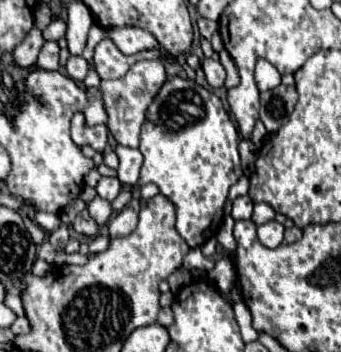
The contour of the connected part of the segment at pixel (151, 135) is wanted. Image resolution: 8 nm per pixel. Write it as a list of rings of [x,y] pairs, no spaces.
[[[175,77],[167,81],[159,95],[153,99],[151,107],[147,109],[147,119],[141,129],[141,153],[145,157],[141,167],[139,185],[155,183],[159,191],[175,205],[177,209],[177,233],[185,239],[189,247],[199,247],[207,241],[209,233],[213,231],[213,237],[217,235],[221,223],[223,223],[223,209],[229,197],[229,187],[239,181],[243,175],[239,153],[237,153],[237,141],[239,133],[233,121],[229,119],[227,111],[223,109],[223,103],[219,97],[203,89],[191,79]]]

